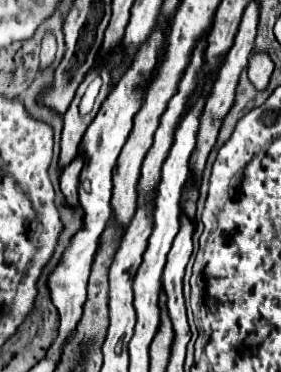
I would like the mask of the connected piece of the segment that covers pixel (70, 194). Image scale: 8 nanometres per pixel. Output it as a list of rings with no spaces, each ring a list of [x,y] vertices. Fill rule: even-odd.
[[[75,157],[75,161],[69,163],[69,169],[61,173],[61,193],[67,207],[77,207],[77,173],[81,171],[81,157]]]

